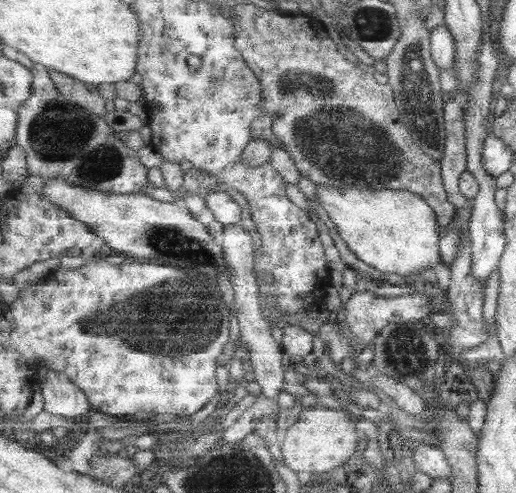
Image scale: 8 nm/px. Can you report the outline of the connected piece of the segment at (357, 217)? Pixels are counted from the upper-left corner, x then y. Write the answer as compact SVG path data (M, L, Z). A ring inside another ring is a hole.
M316 185L316 200L327 212L346 246L370 267L405 277L442 263L440 239L443 233L439 218L420 194L388 188L352 186L341 190Z

